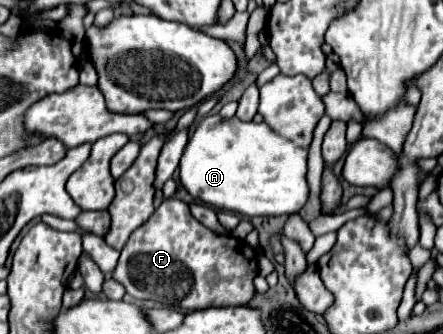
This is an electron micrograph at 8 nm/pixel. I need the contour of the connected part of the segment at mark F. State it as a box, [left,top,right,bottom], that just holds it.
[114,198,258,310]

